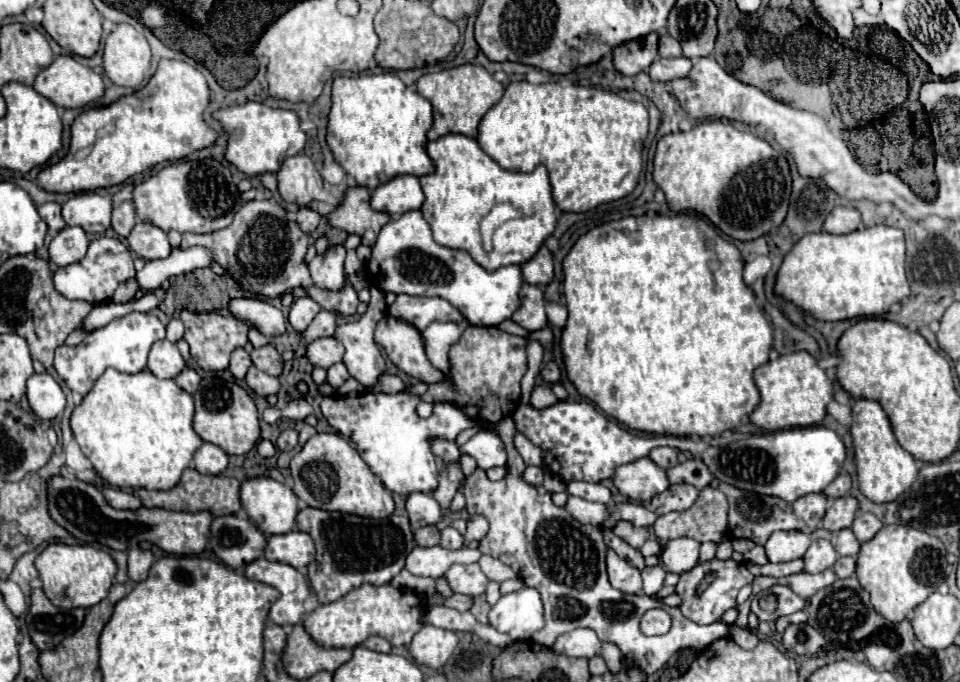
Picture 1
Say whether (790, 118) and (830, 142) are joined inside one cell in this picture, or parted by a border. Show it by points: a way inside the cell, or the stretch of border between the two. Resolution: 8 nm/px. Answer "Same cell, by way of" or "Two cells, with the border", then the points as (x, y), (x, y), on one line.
Same cell, by way of (810, 129)

